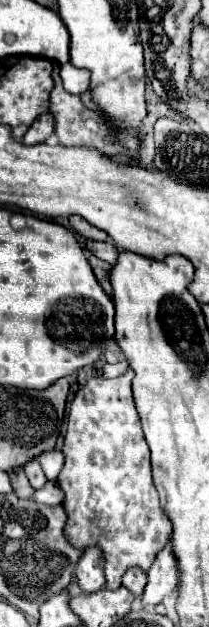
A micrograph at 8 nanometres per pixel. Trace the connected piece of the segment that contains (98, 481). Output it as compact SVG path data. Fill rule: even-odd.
M128 369L116 379L94 377L76 393L70 405L68 433L64 437L62 453L66 457L64 469L58 475L58 485L64 491L64 511L68 515L64 525L64 537L78 549L98 547L104 555L104 573L106 589L118 589L122 585L122 575L130 567L140 567L148 571L154 555L170 539L170 517L160 505L158 491L154 487L152 469L150 469L150 451L142 435L140 417L132 397L132 377L134 371Z

